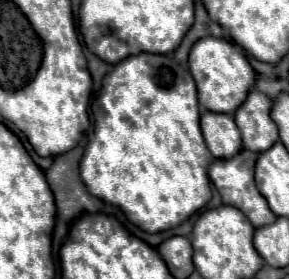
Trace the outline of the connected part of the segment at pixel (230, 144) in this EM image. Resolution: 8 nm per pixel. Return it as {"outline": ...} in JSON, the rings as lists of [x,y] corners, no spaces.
{"outline":[[[204,111],[200,117],[200,125],[204,141],[216,159],[234,157],[234,153],[242,151],[242,139],[238,127],[234,125],[234,117],[224,113]]]}

